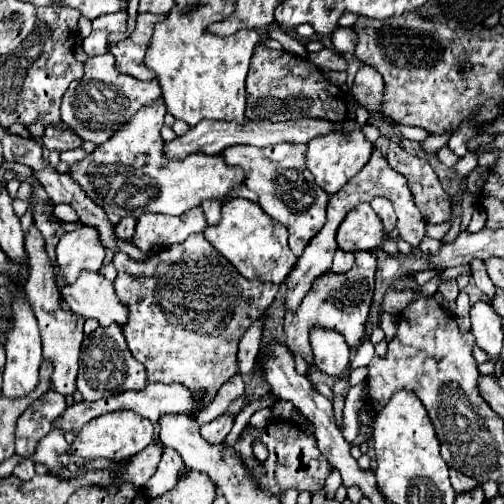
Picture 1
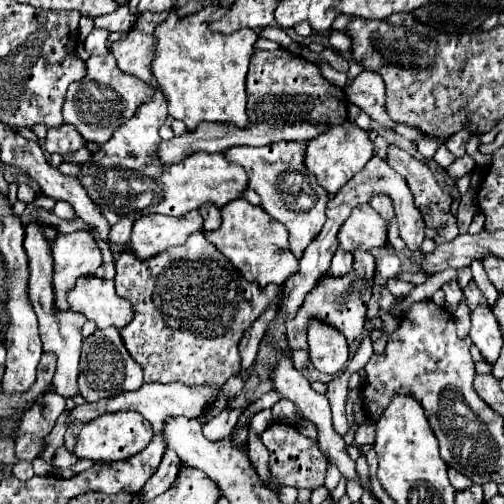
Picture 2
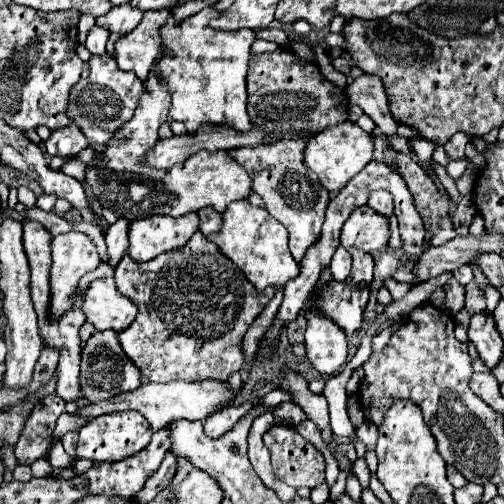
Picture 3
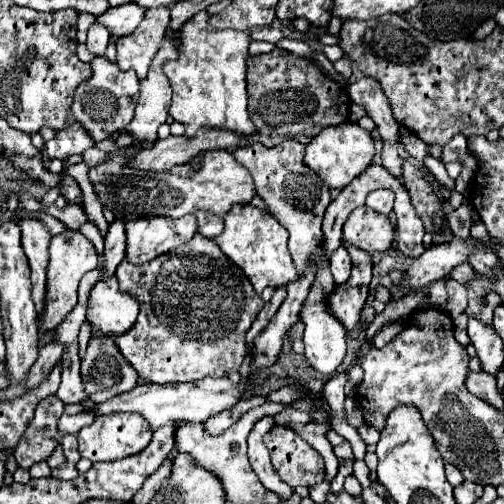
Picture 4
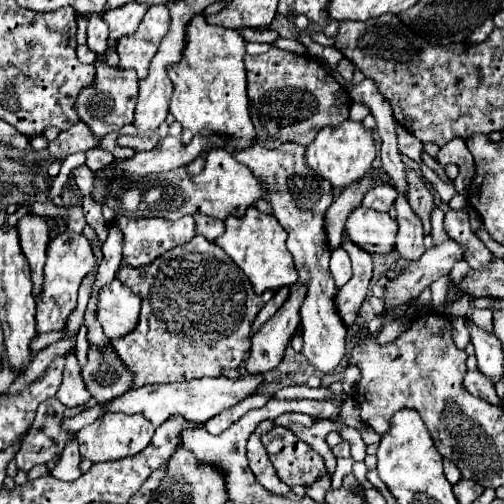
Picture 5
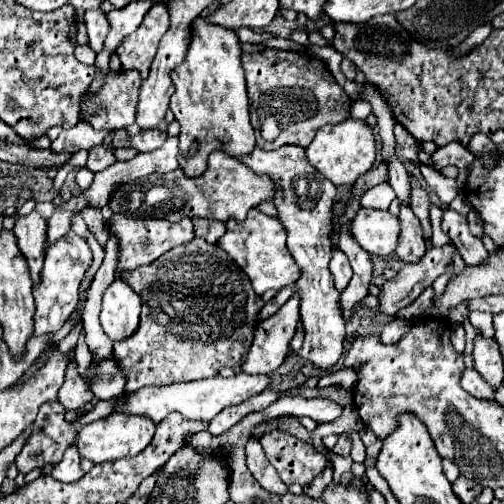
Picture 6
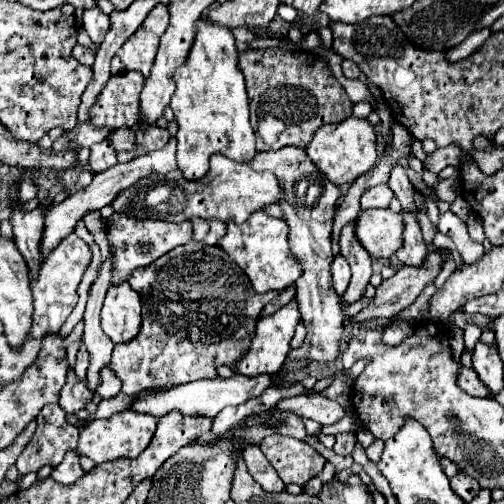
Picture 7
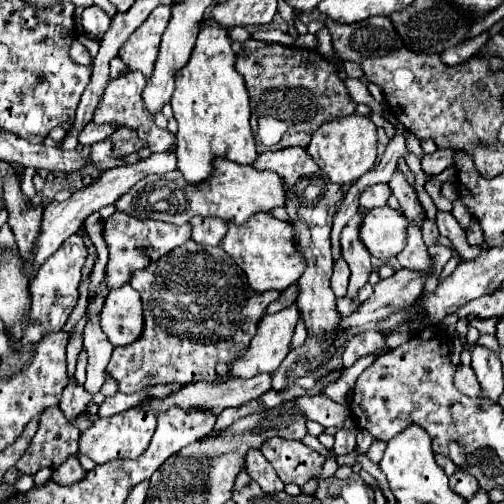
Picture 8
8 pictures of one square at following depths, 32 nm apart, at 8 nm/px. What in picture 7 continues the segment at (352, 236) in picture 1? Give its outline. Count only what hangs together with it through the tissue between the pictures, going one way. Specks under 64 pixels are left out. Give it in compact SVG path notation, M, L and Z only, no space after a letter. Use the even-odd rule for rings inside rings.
M390 208L364 210L356 220L356 236L374 258L390 258L402 244L404 220Z

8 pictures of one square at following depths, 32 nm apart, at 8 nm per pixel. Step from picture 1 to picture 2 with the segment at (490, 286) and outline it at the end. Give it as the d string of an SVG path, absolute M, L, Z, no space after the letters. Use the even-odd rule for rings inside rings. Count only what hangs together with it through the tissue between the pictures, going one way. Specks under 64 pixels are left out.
M473 260L470 264L472 276L477 287L484 293L487 305L492 308L498 299L499 292L490 282L480 260Z

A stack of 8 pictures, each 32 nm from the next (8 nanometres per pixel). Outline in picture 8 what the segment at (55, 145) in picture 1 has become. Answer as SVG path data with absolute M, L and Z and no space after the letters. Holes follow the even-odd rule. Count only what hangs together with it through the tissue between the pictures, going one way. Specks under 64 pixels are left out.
M88 124L84 130L82 130L82 134L80 134L80 144L84 144L84 146L90 146L90 144L94 144L94 142L100 142L100 140L104 140L104 138L110 138L112 136L112 132L116 132L118 128L116 128L116 124Z

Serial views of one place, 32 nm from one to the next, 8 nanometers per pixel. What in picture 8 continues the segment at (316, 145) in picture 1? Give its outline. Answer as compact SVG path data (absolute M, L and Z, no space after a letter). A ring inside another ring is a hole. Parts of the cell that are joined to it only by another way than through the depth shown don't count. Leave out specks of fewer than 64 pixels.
M350 114L344 118L336 118L324 122L314 134L312 142L308 144L308 154L316 160L316 164L330 176L332 182L344 186L356 182L362 174L374 168L376 164L376 144L378 144L378 128L368 116Z

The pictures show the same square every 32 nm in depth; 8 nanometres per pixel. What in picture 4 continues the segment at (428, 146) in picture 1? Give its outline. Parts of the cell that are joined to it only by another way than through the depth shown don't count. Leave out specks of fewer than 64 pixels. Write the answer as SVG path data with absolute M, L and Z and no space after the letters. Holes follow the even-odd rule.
M400 134L400 142L402 142L406 154L412 156L412 158L416 158L418 162L422 162L424 156L428 154L428 144L424 144L424 142L422 142L420 138L416 138L414 134Z

